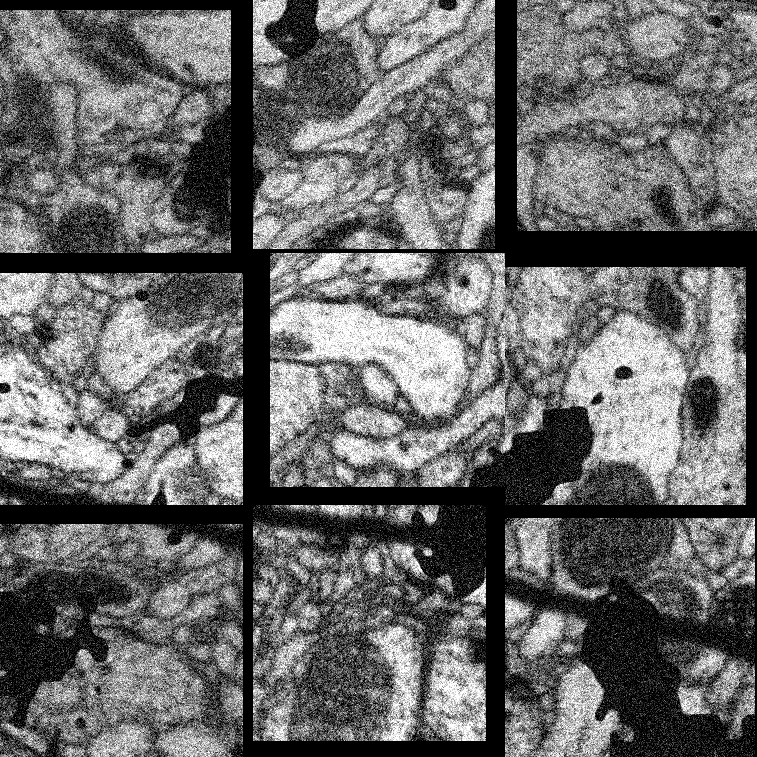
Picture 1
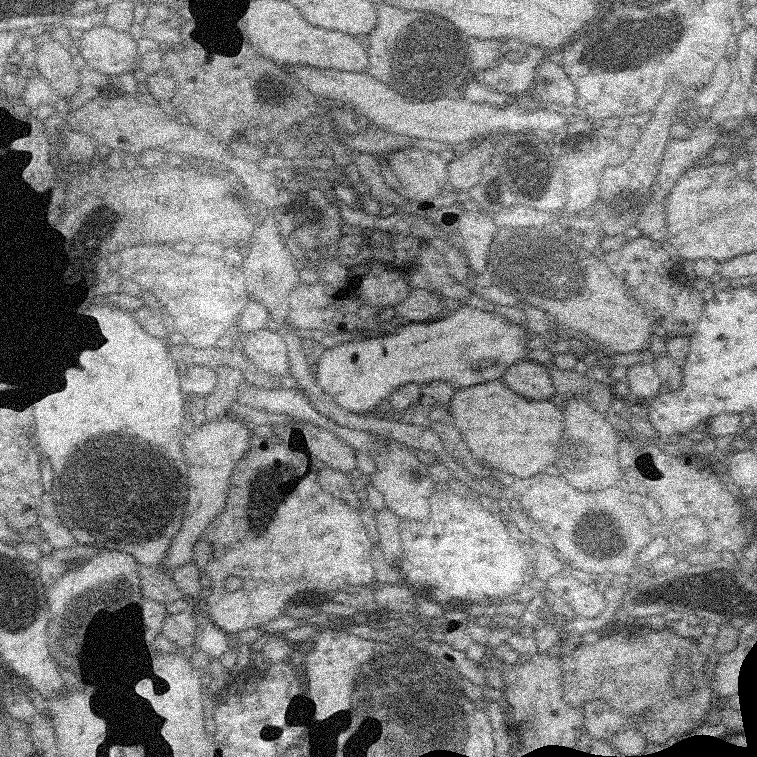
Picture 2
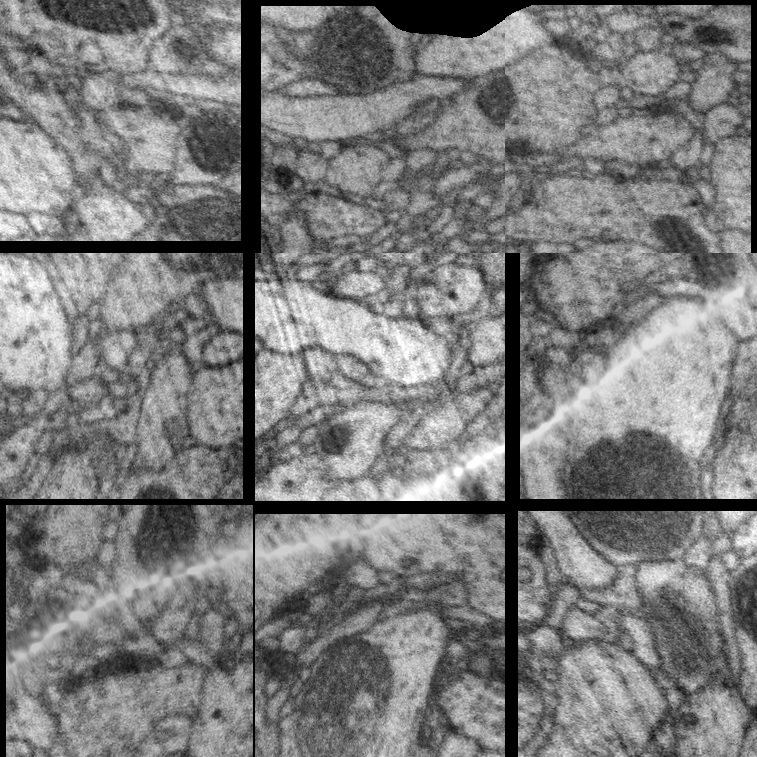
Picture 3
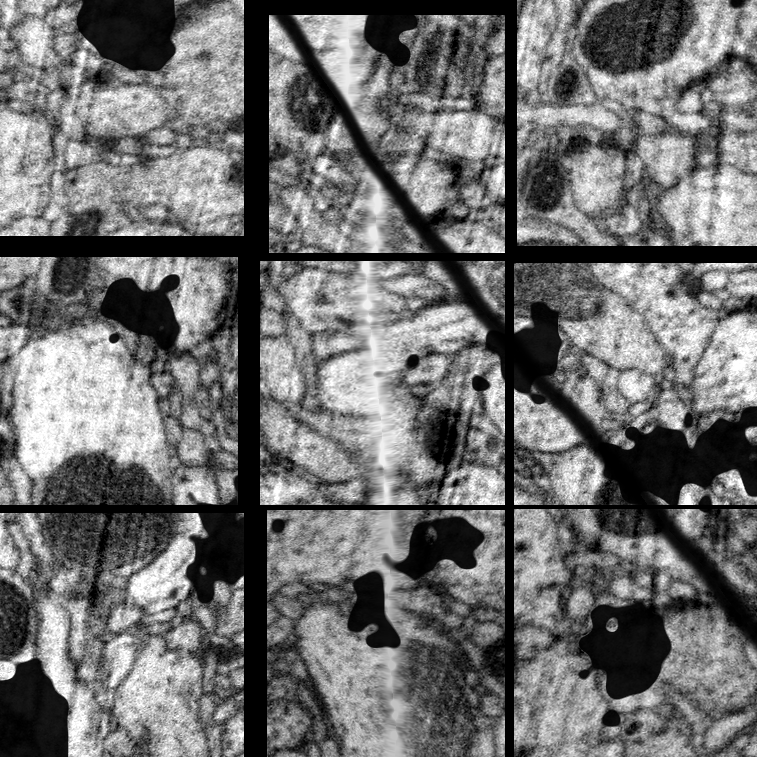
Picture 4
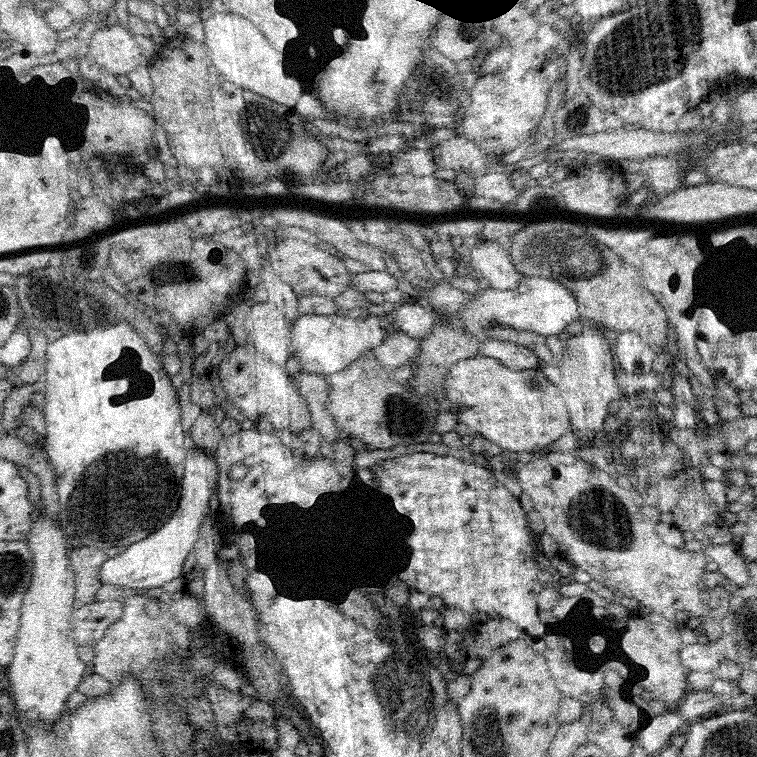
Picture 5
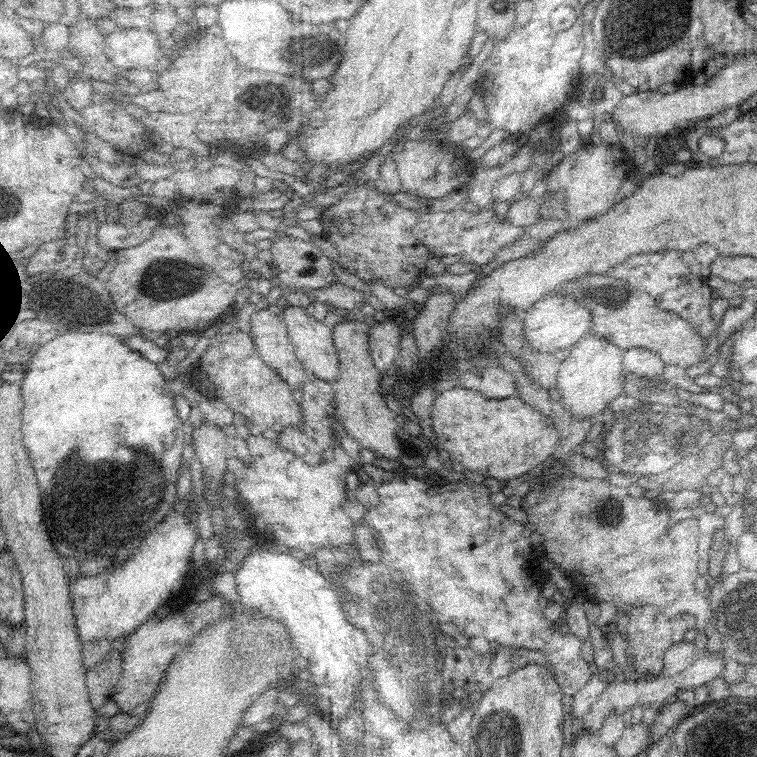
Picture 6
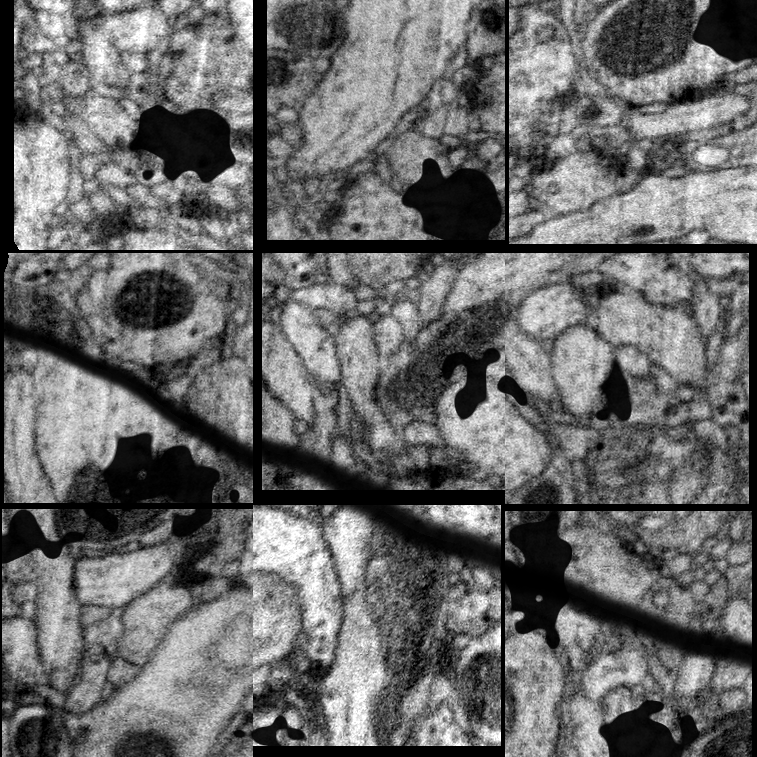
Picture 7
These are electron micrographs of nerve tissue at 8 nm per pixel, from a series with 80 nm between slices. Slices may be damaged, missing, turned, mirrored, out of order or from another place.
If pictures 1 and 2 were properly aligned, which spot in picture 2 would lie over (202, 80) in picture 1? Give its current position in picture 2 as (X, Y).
(542, 51)

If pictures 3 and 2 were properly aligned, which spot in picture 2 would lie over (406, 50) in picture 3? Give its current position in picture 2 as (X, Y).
(375, 48)

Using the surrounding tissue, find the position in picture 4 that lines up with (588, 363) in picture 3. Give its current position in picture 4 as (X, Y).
(175, 388)

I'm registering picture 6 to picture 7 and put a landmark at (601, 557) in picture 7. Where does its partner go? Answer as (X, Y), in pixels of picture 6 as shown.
(606, 508)

